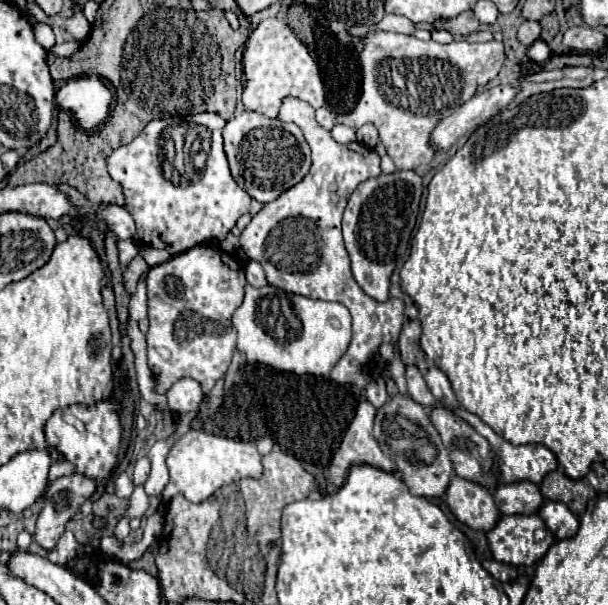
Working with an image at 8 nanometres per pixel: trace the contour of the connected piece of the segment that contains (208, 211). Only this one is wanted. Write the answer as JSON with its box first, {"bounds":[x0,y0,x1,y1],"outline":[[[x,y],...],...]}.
{"bounds":[108,113,252,255],"outline":[[[200,113],[194,115],[194,123],[204,125],[212,133],[206,167],[196,185],[174,185],[164,178],[159,140],[162,131],[170,125],[168,118],[150,121],[132,143],[120,145],[108,157],[108,173],[122,185],[124,207],[136,221],[134,239],[140,241],[138,245],[166,249],[170,255],[178,255],[200,243],[224,239],[236,225],[238,217],[250,209],[252,197],[232,179],[226,153],[222,149],[222,129],[226,121],[216,113]]]}

